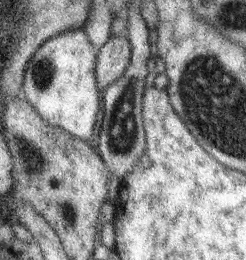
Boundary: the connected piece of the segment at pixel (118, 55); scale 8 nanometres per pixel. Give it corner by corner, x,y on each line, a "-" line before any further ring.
126,33
110,36
97,53
95,72
99,88
113,84
127,69
131,61
131,45

